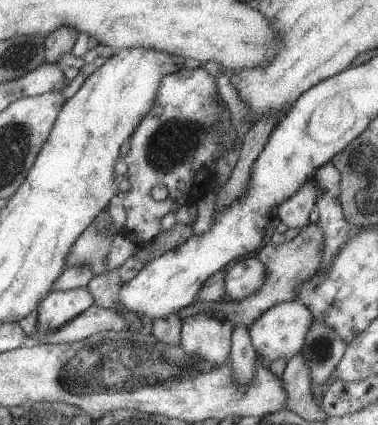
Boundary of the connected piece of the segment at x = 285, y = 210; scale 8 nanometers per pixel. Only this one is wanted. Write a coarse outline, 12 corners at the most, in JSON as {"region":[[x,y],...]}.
{"region":[[308,181],[279,203],[277,218],[286,228],[310,224],[316,188]]}

